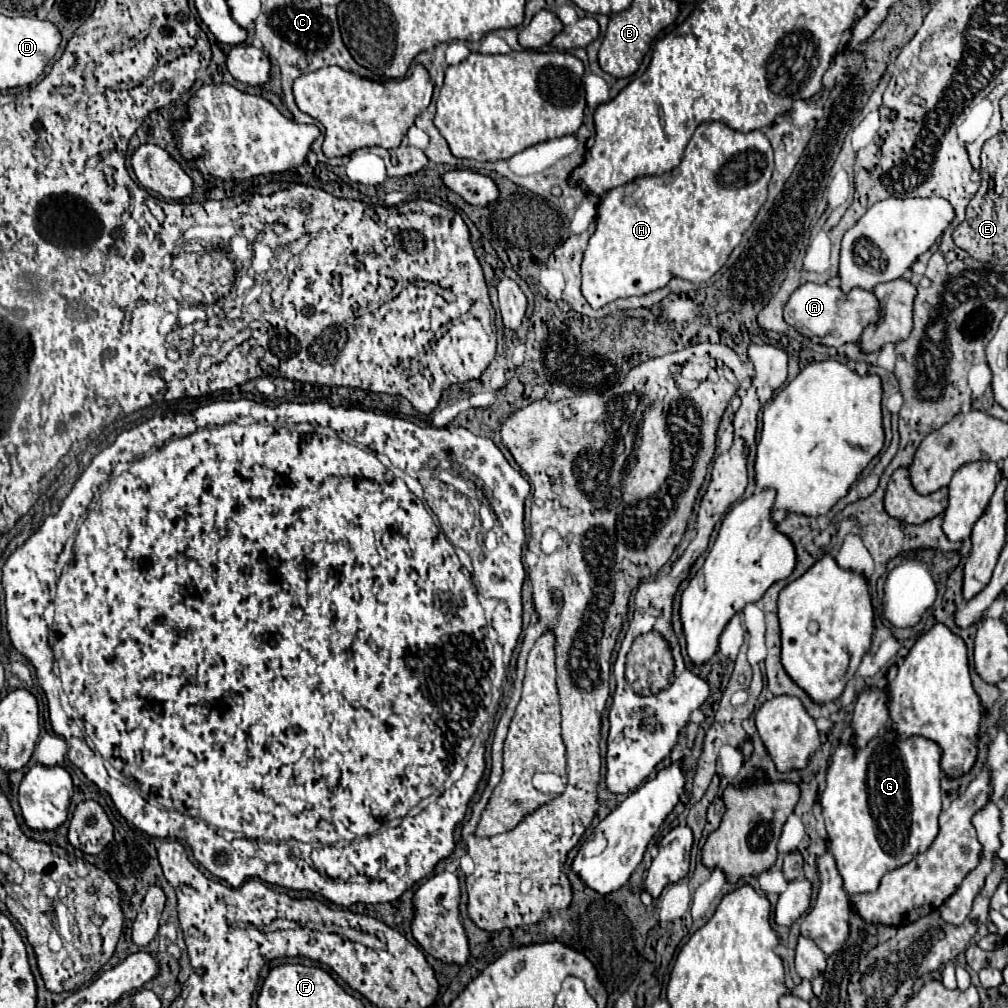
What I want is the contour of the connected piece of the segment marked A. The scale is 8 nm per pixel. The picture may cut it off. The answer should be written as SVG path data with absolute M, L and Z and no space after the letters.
M805 283L801 285L785 305L785 321L795 327L803 337L827 347L841 347L845 343L857 343L863 329L879 321L879 303L871 291L853 289L843 293L839 287Z

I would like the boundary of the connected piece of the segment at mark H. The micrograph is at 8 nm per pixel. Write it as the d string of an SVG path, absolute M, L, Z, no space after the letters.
M701 123L681 163L663 175L637 177L631 183L611 189L599 203L597 229L585 249L581 273L581 291L593 309L631 295L647 295L665 287L671 277L681 277L693 283L711 279L739 245L743 233L753 223L757 211L767 199L767 185L773 173L773 149L761 131L741 133L725 123Z

